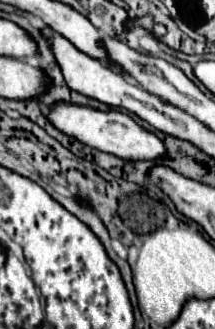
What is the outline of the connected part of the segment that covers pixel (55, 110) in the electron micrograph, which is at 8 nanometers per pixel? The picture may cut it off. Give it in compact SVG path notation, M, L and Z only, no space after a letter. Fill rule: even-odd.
M59 101L59 103L53 103L49 107L47 119L61 133L65 133L69 137L75 137L77 141L81 141L89 147L95 147L99 151L117 155L121 159L157 159L157 157L165 155L165 145L153 133L139 127L129 115L113 111L113 109L99 111L99 109L93 109L93 107Z

